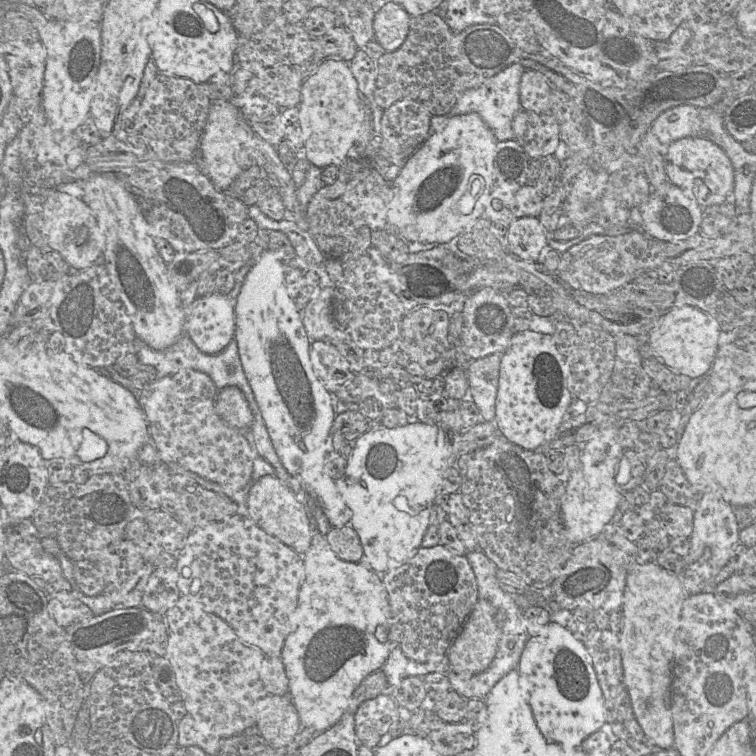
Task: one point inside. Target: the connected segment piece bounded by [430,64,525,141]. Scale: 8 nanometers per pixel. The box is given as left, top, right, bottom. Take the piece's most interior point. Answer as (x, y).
(496, 101)

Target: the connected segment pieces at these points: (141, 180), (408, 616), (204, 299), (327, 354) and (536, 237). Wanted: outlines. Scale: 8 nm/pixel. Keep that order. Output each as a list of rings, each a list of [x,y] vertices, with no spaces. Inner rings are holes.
[[[165,162],[162,168],[114,175],[137,201],[152,236],[167,240],[176,252],[219,250],[235,240],[240,224],[248,218],[248,207],[241,199],[219,191],[195,162]]]
[[[441,544],[431,548],[420,547],[405,564],[386,573],[383,582],[392,613],[404,627],[399,646],[406,657],[416,662],[427,662],[447,654],[479,599],[476,577],[466,555],[456,555]]]
[[[219,292],[197,298],[188,308],[185,333],[206,354],[221,352],[235,338],[234,304]]]
[[[310,340],[310,358],[315,375],[330,393],[354,376],[349,362],[328,341]]]
[[[522,217],[508,226],[510,251],[524,261],[538,261],[550,239],[551,234],[537,217]]]

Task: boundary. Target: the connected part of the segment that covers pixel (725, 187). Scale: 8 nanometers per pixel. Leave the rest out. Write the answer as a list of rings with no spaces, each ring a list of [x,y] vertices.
[[[683,137],[667,145],[665,171],[669,182],[688,191],[703,208],[730,200],[734,189],[734,170],[729,157],[705,137]]]

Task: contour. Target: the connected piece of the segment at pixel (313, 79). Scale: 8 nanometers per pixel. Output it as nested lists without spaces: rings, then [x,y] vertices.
[[[323,60],[320,62],[307,79],[303,80],[298,108],[303,132],[303,146],[306,160],[310,164],[322,169],[329,165],[339,166],[350,155],[354,155],[357,138],[368,113],[368,108],[359,97],[357,82],[345,60]]]

